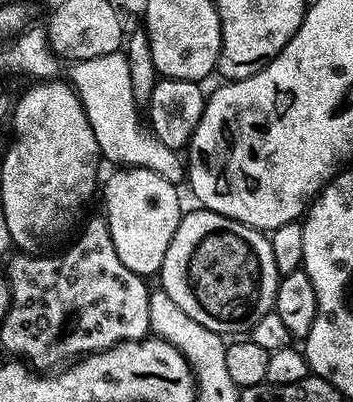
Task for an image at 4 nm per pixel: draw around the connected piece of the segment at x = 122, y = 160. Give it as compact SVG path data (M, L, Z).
M120 52L109 56L97 56L93 60L81 60L70 67L70 85L75 87L81 104L87 113L93 136L97 136L100 155L119 168L140 166L149 168L165 180L179 184L185 178L185 162L180 151L165 148L157 140L141 117L141 106L135 101L132 79L129 77L129 64L126 53Z

